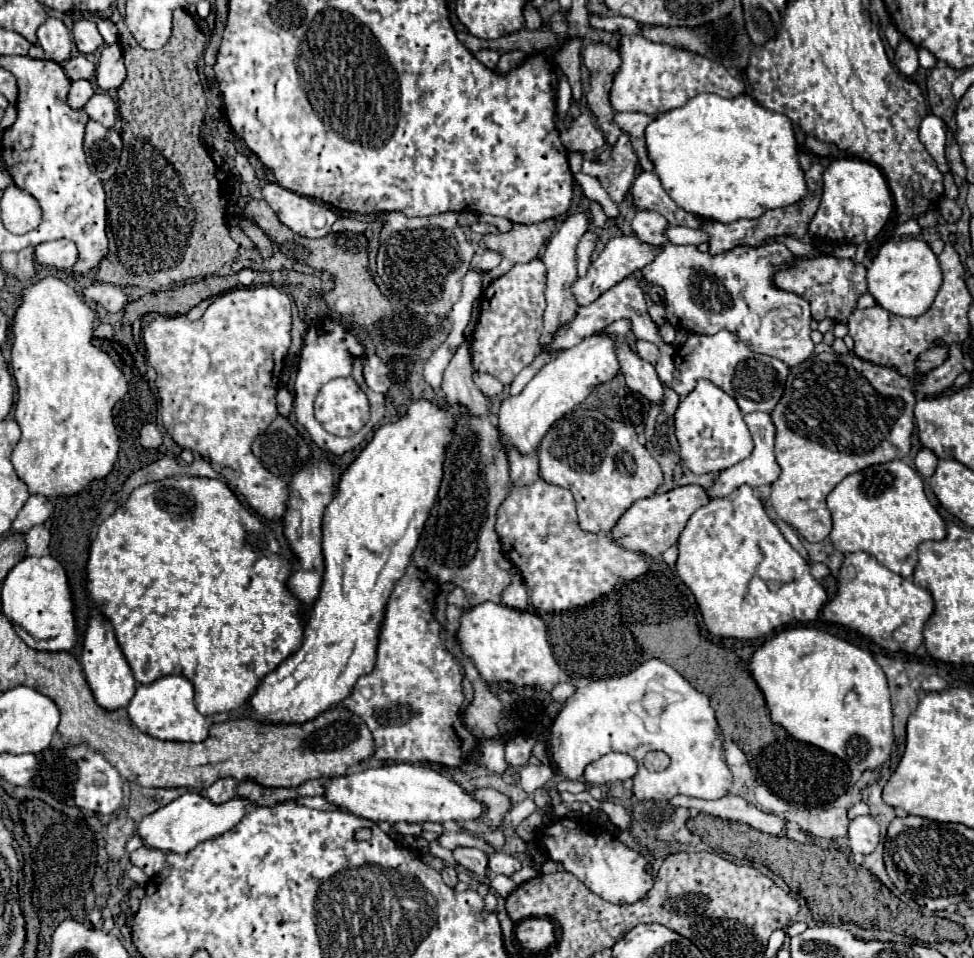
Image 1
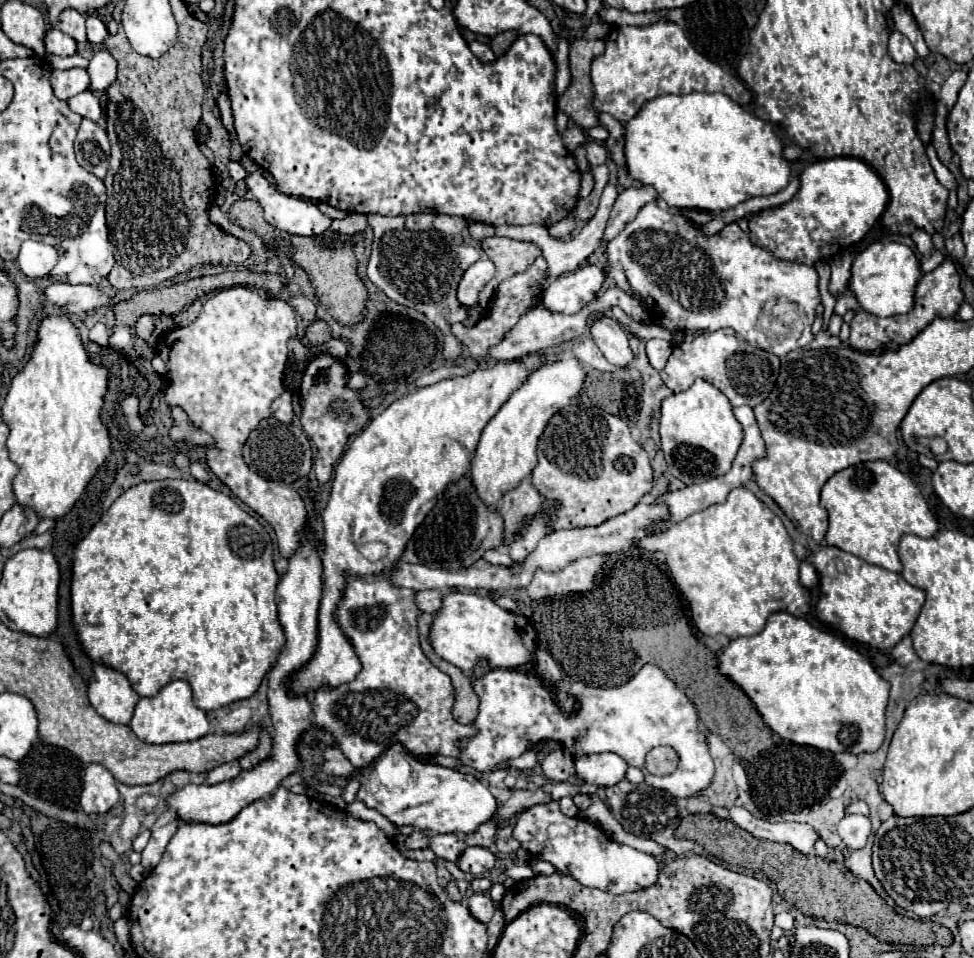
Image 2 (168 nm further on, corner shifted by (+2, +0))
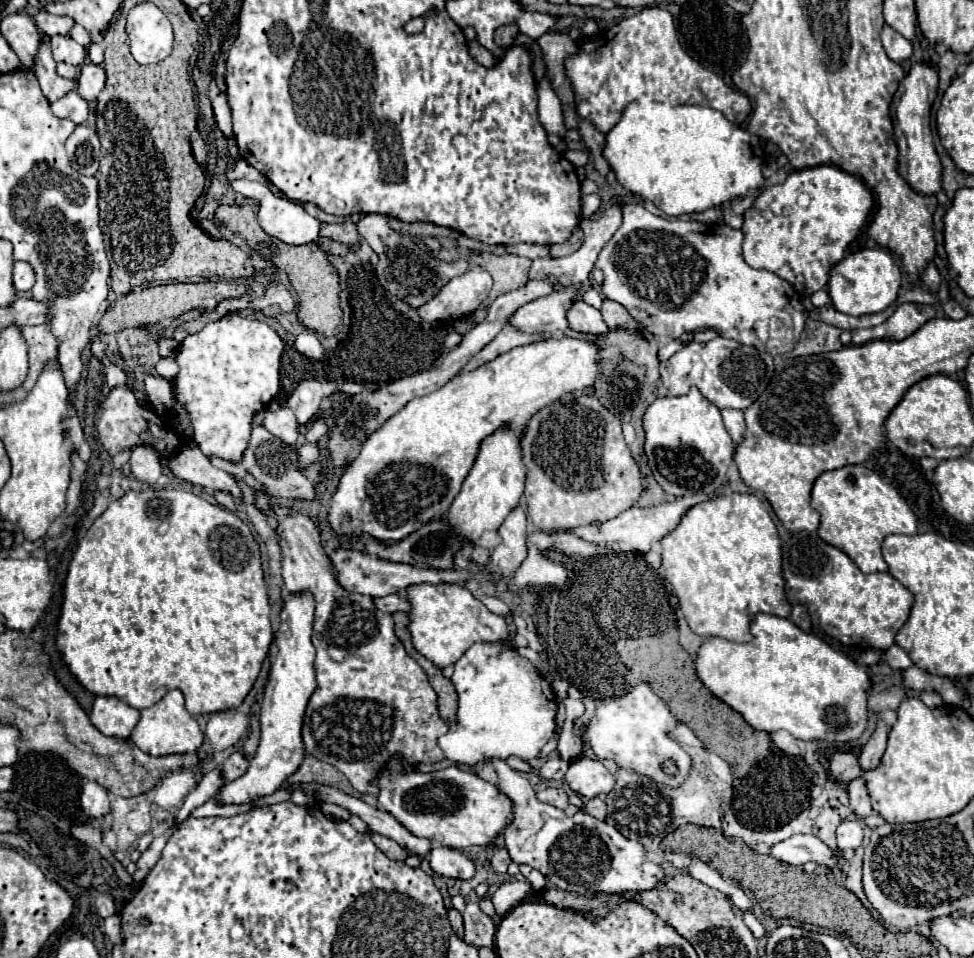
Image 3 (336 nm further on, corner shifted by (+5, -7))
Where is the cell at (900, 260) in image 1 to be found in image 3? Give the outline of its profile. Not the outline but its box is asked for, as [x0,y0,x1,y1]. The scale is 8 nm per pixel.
[828,248,902,316]

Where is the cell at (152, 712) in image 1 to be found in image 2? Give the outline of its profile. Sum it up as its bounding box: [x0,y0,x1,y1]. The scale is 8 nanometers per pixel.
[131,681,209,743]

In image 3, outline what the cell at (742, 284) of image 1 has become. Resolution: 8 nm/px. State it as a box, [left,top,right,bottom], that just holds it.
[596,204,808,354]

